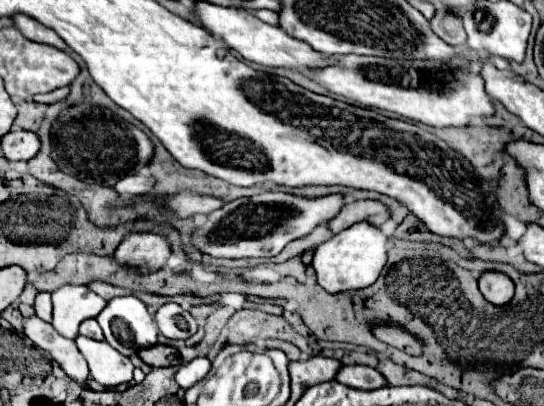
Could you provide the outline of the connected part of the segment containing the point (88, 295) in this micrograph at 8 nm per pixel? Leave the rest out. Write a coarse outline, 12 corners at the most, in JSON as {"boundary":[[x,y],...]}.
{"boundary":[[87,286],[53,292],[53,328],[75,338],[107,300]]}

